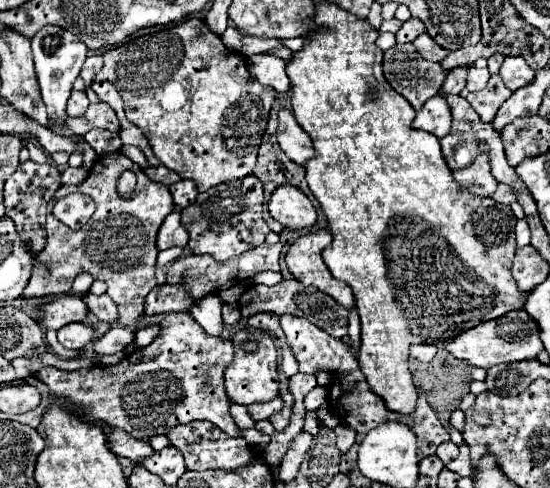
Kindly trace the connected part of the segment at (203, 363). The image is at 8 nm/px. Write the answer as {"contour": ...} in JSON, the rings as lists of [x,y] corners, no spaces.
{"contour":[[[167,313],[163,317],[143,315],[141,327],[159,325],[159,335],[151,345],[135,349],[129,357],[109,367],[91,367],[81,371],[61,371],[55,367],[43,367],[37,371],[37,379],[47,383],[51,395],[65,407],[83,419],[103,421],[109,427],[119,427],[139,441],[151,441],[157,435],[165,435],[169,429],[205,419],[215,423],[229,437],[241,437],[241,429],[235,425],[229,413],[229,397],[223,385],[223,373],[233,361],[233,343],[211,337],[195,323],[189,313]]]}

